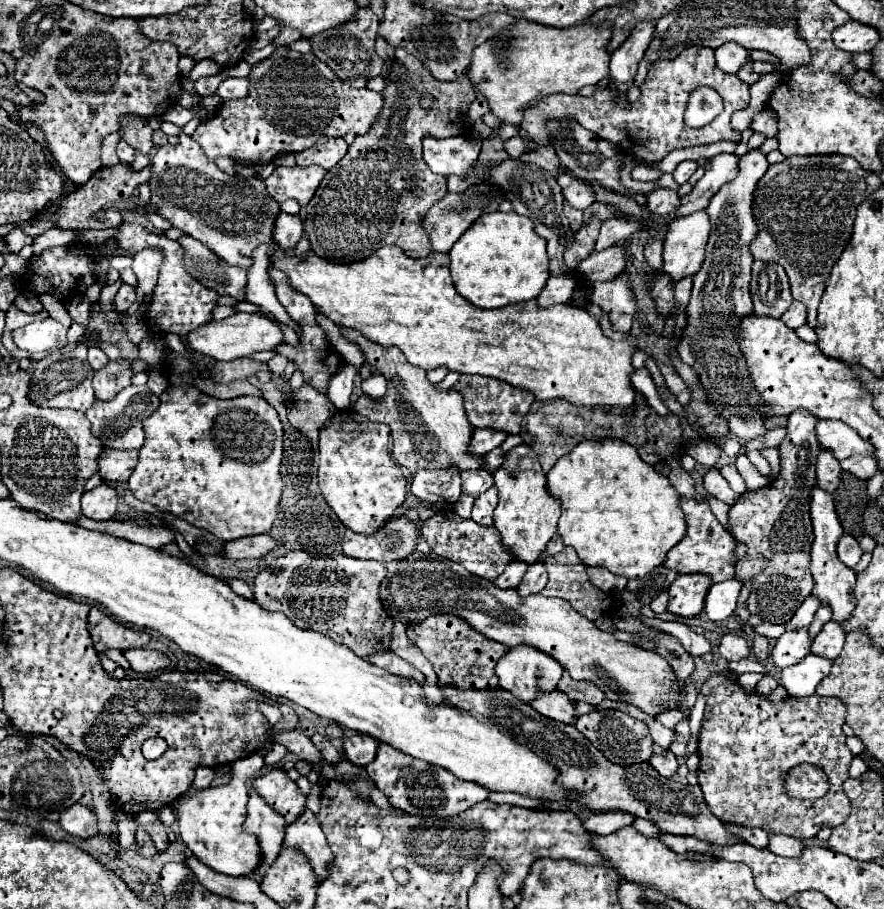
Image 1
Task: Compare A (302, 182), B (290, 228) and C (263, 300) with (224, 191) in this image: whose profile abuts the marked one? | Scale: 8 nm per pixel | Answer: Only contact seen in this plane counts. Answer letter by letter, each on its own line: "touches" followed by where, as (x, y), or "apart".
A: touches (269, 194)
B: touches (272, 230)
C: touches (254, 248)

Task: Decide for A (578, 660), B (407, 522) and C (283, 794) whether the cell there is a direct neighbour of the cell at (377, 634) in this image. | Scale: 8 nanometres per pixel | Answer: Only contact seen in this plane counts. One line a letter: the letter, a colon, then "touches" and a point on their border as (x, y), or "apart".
A: touches (380, 595)
B: touches (363, 559)
C: apart

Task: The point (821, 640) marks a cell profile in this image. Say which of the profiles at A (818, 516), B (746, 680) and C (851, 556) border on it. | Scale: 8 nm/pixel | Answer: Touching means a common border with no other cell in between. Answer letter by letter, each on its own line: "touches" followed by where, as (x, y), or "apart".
A: touches (836, 623)
B: apart
C: apart

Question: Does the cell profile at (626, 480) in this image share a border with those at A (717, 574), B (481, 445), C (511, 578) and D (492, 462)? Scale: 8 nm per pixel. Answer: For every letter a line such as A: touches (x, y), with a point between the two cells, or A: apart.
A: touches (685, 529)
B: apart
C: apart
D: apart

